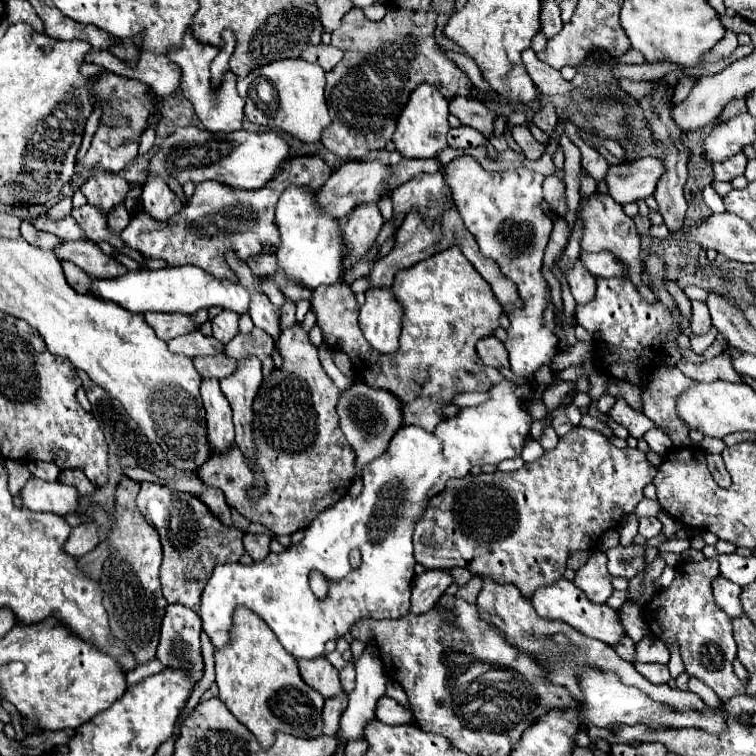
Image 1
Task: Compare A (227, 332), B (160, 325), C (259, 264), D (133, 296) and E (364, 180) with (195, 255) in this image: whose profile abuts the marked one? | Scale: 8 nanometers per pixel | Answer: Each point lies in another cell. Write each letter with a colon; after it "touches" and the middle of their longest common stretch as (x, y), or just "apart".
A: apart
B: apart
C: touches (258, 253)
D: touches (204, 270)
E: touches (326, 181)

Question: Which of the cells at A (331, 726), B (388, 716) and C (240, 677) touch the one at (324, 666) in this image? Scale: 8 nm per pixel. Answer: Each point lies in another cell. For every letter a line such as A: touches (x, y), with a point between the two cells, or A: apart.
A: touches (334, 697)
B: apart
C: touches (306, 682)

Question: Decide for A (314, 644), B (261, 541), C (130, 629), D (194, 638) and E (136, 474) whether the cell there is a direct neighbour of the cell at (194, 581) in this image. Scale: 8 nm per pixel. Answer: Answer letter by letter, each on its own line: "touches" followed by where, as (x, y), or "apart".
A: touches (210, 577)
B: touches (243, 543)
C: touches (159, 541)
D: touches (186, 606)
E: touches (151, 481)

